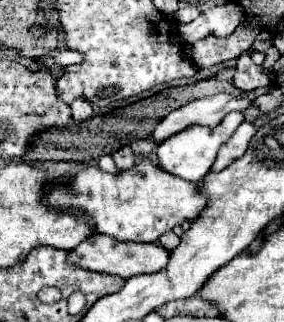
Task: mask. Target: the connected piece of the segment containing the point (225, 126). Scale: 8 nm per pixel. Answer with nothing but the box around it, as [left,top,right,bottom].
[156,112,244,182]

